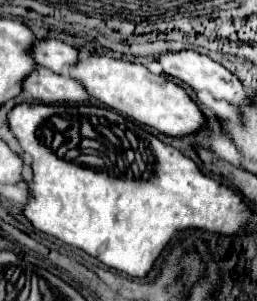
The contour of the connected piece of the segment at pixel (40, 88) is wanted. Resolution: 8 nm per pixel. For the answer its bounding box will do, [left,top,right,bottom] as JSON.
[23,68,95,104]

